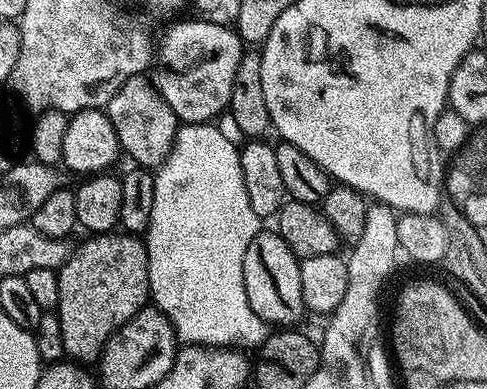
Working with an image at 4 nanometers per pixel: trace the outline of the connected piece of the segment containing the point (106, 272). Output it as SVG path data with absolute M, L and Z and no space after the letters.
M111 231L90 235L85 239L87 241L79 249L75 248L61 269L57 270L60 299L56 312L60 319L60 335L64 335L66 357L74 363L97 362L102 356L102 348L114 332L124 323L128 323L132 315L147 308L150 295L148 255L145 244L137 236L125 231Z

